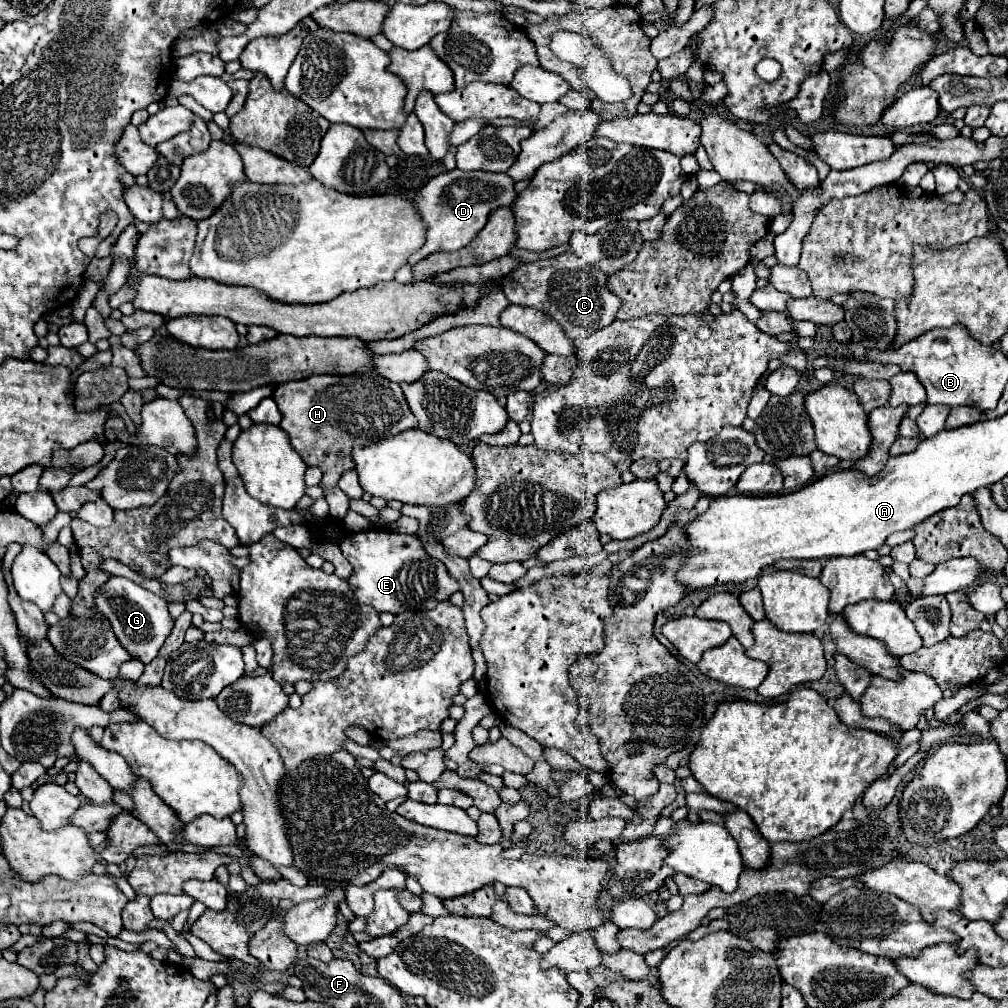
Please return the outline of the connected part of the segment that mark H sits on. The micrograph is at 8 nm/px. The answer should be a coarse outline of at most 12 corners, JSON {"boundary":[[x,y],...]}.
{"boundary":[[377,372],[275,388],[283,430],[323,472],[329,516],[351,448],[417,426],[401,386]]}

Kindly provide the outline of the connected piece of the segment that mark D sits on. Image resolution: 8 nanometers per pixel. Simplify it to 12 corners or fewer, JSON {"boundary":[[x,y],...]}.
{"boundary":[[507,174],[433,176],[415,198],[429,230],[409,264],[465,248],[511,206]]}

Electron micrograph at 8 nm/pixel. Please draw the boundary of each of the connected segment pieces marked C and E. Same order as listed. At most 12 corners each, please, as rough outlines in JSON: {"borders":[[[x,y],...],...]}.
{"borders":[[[573,252],[501,278],[509,304],[549,314],[577,342],[621,298]],[[347,534],[361,604],[421,612],[459,590],[417,536]]]}

